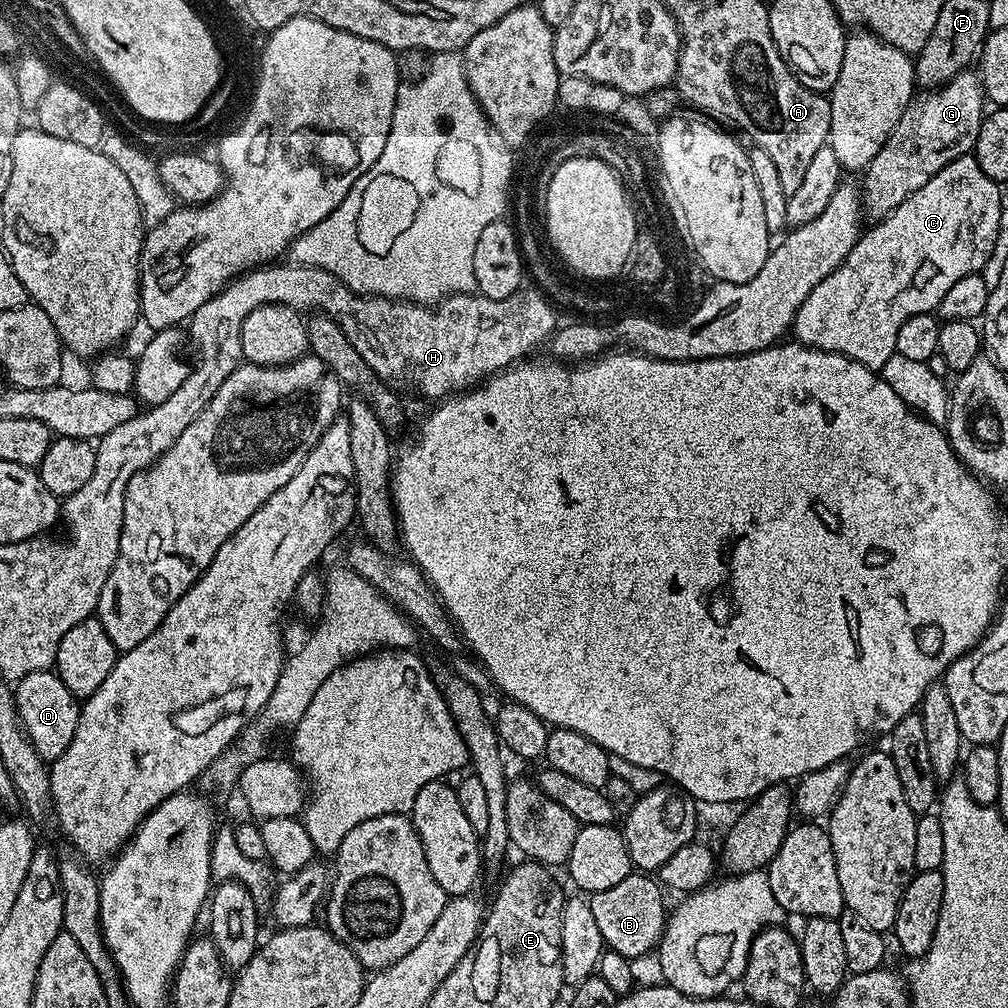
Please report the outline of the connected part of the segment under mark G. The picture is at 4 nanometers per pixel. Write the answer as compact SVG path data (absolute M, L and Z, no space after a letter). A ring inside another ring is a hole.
M975 71L958 73L940 88L924 90L906 106L894 134L869 162L862 179L862 212L869 221L885 220L914 190L922 190L938 170L976 147L978 130L986 115L986 97Z

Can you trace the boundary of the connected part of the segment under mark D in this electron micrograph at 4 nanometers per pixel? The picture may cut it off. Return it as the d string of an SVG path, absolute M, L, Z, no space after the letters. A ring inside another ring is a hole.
M52 670L26 674L21 680L15 681L14 695L20 725L24 727L34 750L38 750L38 754L45 762L58 759L66 750L66 746L74 742L74 730L78 730L81 701L74 694L70 694L70 690L66 690L66 682L62 682L62 678Z

